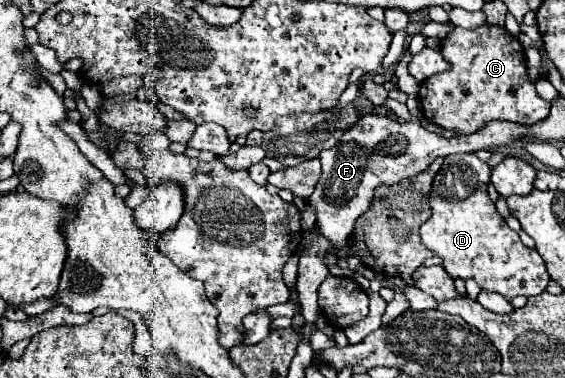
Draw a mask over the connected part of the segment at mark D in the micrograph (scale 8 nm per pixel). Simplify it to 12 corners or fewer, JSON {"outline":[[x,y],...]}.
{"outline":[[477,154],[447,156],[421,242],[507,300],[549,284]]}

